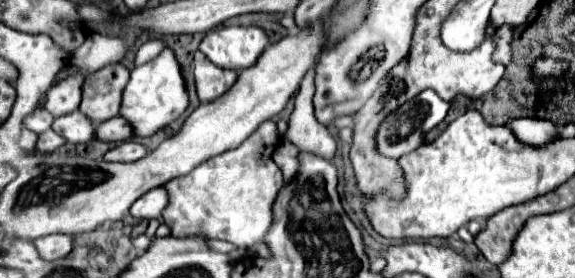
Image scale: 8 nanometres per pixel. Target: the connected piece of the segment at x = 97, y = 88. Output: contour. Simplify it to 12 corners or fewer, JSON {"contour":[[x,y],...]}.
{"contour":[[130,71],[86,75],[80,111],[96,125],[116,117]]}

